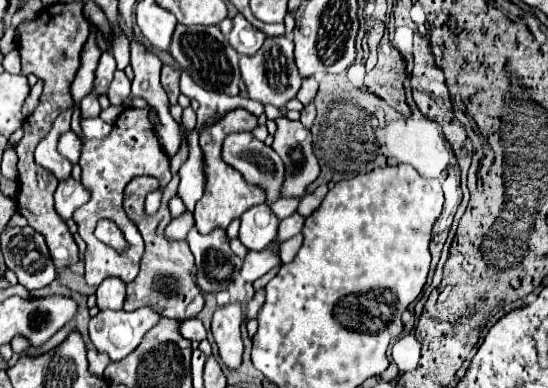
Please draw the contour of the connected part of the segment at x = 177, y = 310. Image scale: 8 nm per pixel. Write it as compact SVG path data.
M149 176L133 178L125 188L125 212L129 218L139 226L139 232L145 240L145 254L141 260L141 272L139 276L127 284L127 298L125 298L125 310L137 310L143 306L151 306L157 310L171 310L171 318L187 320L193 318L203 308L203 294L195 280L191 278L191 252L187 242L169 242L163 236L163 230L167 222L171 220L167 204L161 204L157 214L147 215L144 210L144 201L147 192L159 188L159 182Z

